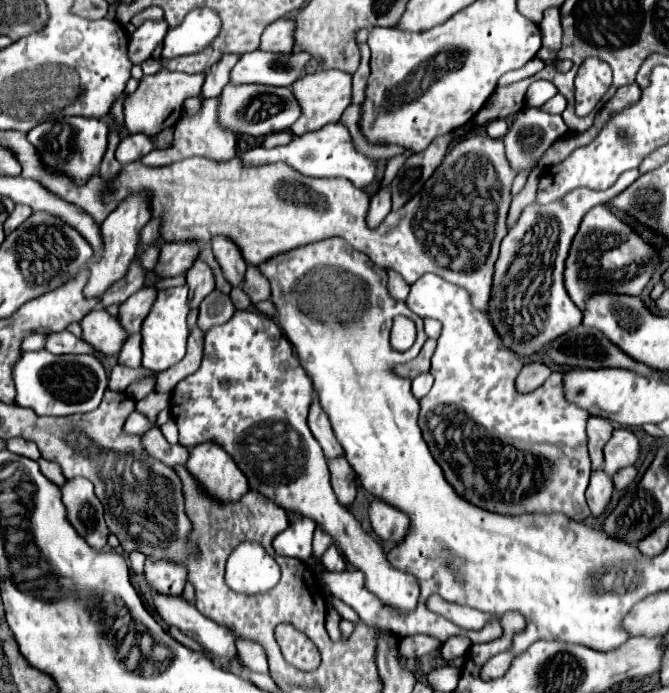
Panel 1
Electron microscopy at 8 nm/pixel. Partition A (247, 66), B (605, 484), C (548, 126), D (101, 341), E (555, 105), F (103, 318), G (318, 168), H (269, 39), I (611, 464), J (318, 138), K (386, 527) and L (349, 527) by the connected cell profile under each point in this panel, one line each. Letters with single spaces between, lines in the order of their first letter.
A
B
C
D F
E
G J
H
I
K
L

